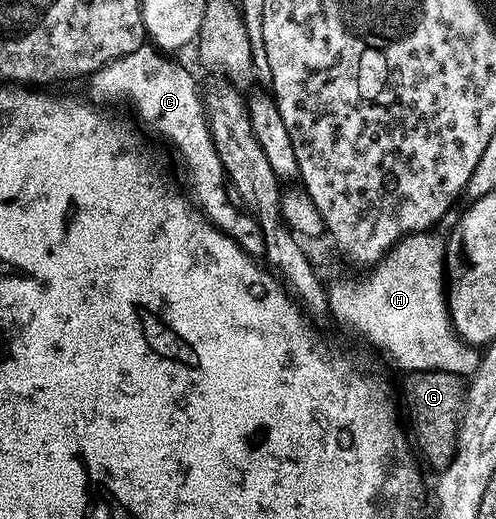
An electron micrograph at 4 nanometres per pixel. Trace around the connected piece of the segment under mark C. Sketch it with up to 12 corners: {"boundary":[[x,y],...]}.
{"boundary":[[144,45],[89,76],[174,146],[188,198],[249,255],[253,215],[234,211],[203,96],[186,67]]}

